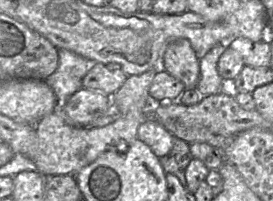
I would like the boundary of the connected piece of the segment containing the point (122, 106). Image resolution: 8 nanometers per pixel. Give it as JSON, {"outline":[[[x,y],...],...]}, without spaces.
{"outline":[[[157,69],[139,75],[128,76],[121,88],[112,96],[112,102],[120,110],[120,117],[104,127],[80,127],[65,120],[60,111],[55,111],[35,124],[37,140],[33,162],[37,170],[46,177],[56,175],[76,175],[82,168],[94,162],[108,149],[119,153],[127,151],[128,143],[138,138],[140,124],[151,117],[149,88]]]}

